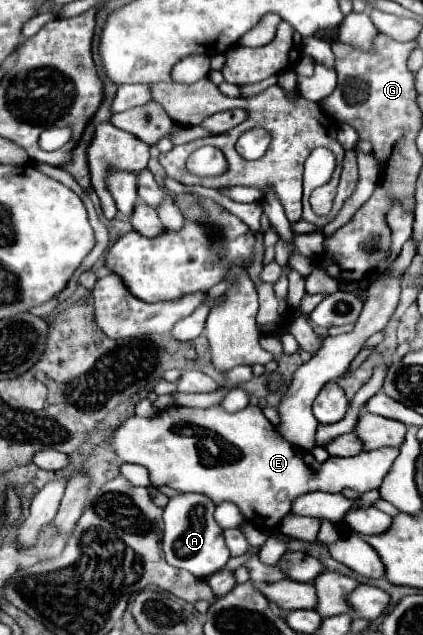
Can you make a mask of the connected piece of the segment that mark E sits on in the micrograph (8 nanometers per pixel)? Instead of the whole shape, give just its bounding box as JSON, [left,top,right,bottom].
[111,404,399,522]

